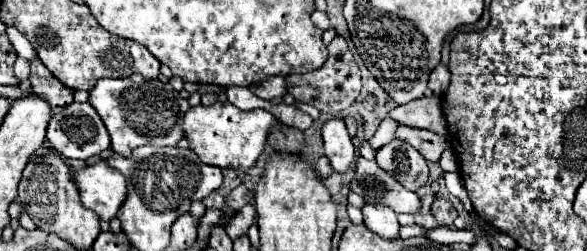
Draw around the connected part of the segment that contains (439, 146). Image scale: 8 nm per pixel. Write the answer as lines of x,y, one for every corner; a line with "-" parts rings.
398,126
396,138
406,140
410,146
414,146
428,162
438,162
442,152
448,148
446,138
438,136
430,130
420,130
420,128
410,128
410,126

